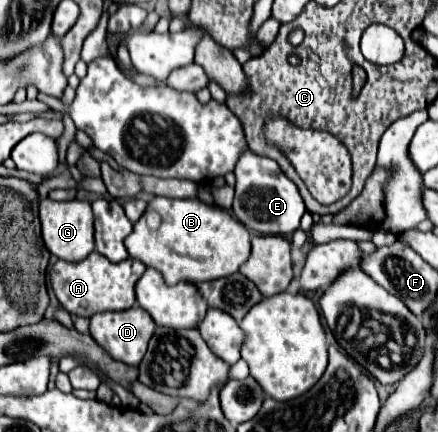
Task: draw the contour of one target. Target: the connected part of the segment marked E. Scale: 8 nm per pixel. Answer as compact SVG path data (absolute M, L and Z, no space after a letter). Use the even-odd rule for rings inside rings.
M246 151L238 159L234 175L236 175L236 195L232 203L232 213L242 225L264 235L282 235L282 237L290 237L300 227L300 217L306 213L306 205L300 197L298 187L282 173L276 161Z

